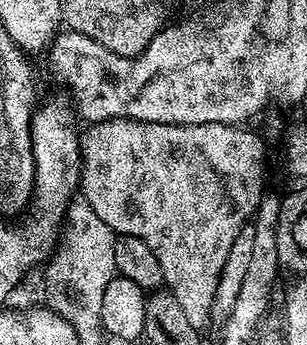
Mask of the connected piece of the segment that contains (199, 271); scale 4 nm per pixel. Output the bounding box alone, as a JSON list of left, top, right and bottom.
[79,118,266,328]

